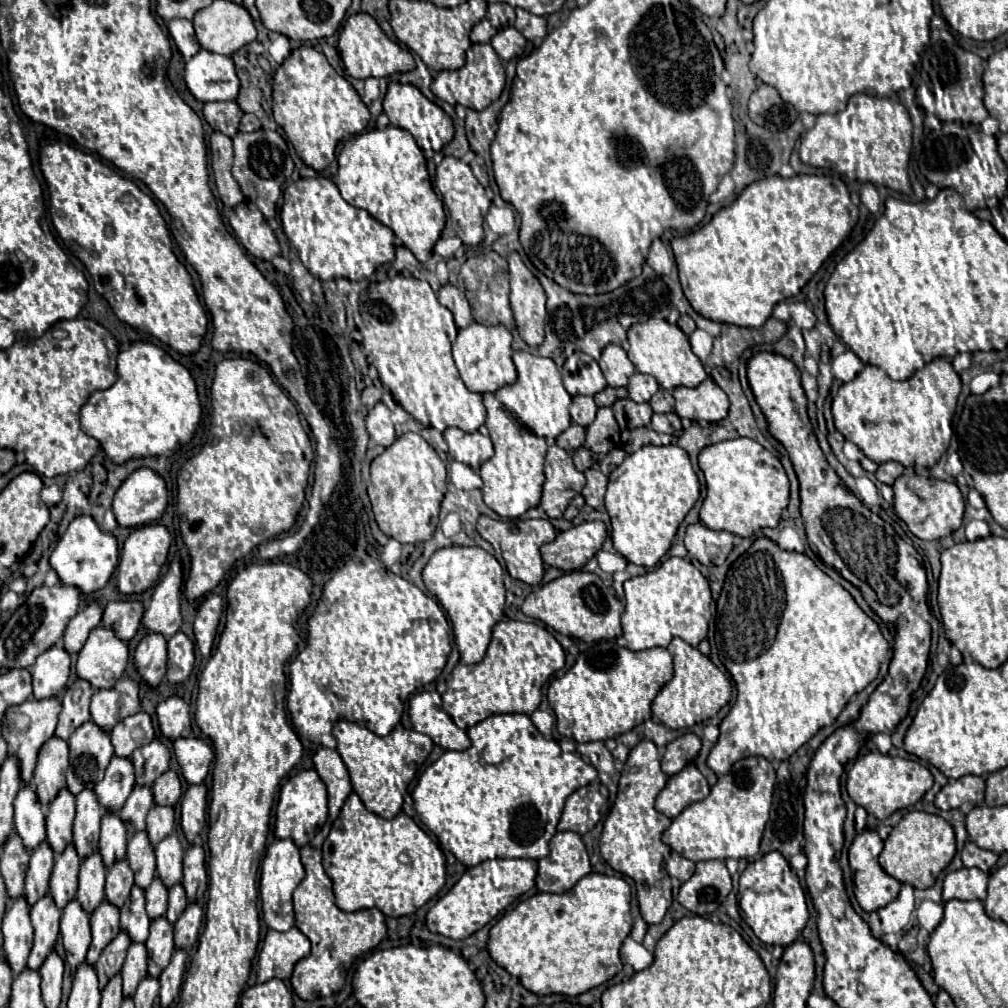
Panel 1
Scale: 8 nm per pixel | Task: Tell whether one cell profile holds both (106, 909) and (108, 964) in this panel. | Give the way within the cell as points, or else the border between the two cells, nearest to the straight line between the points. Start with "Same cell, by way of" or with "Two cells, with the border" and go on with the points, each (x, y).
Two cells, with the border (94, 966), (97, 965), (101, 952), (103, 952), (103, 950), (119, 935), (119, 932), (121, 931)

